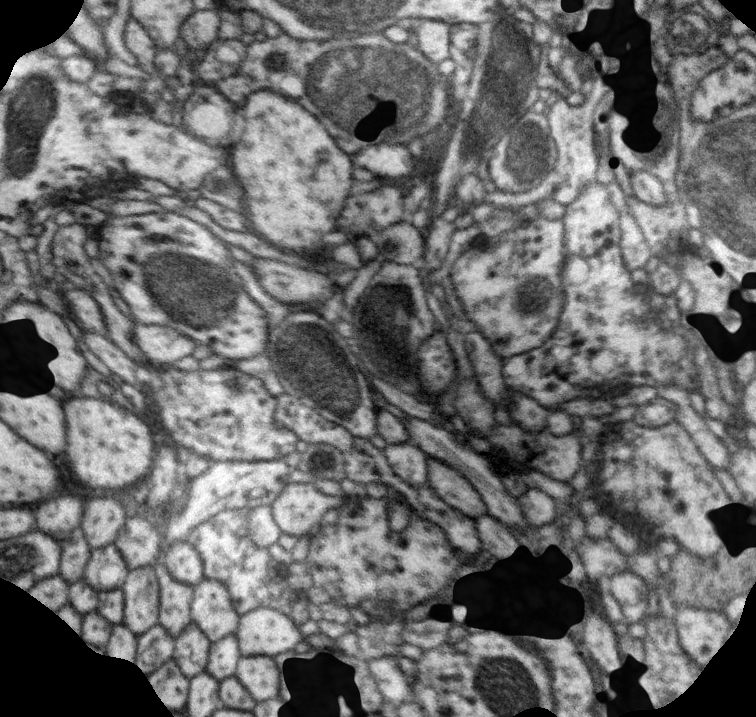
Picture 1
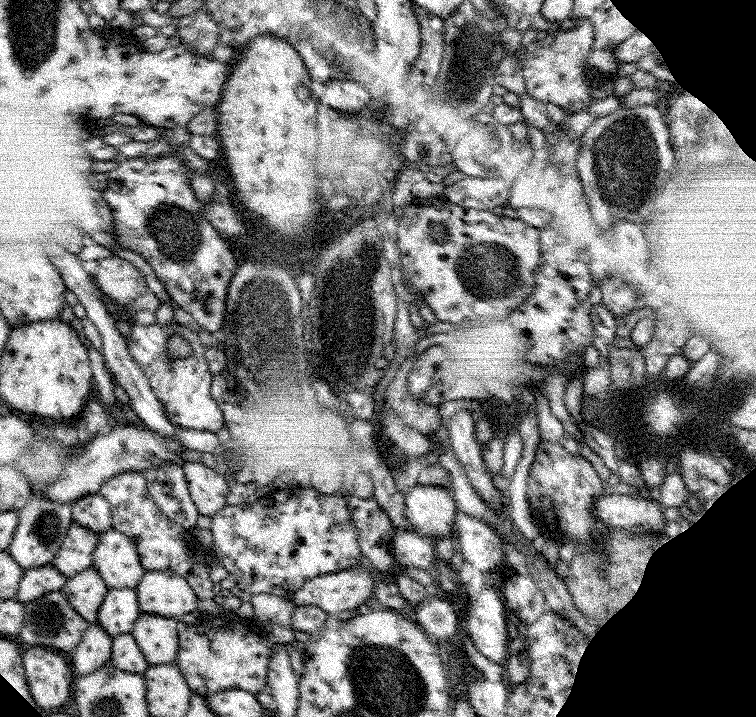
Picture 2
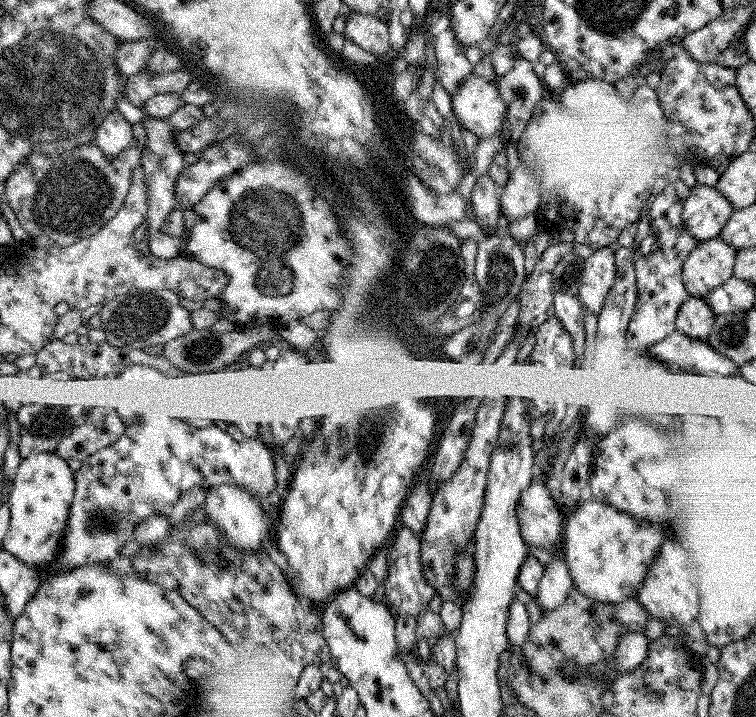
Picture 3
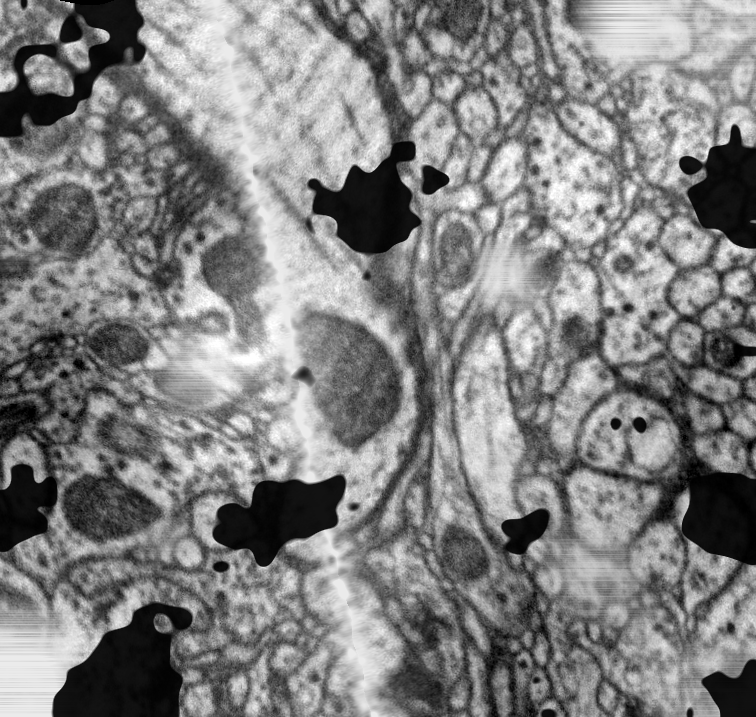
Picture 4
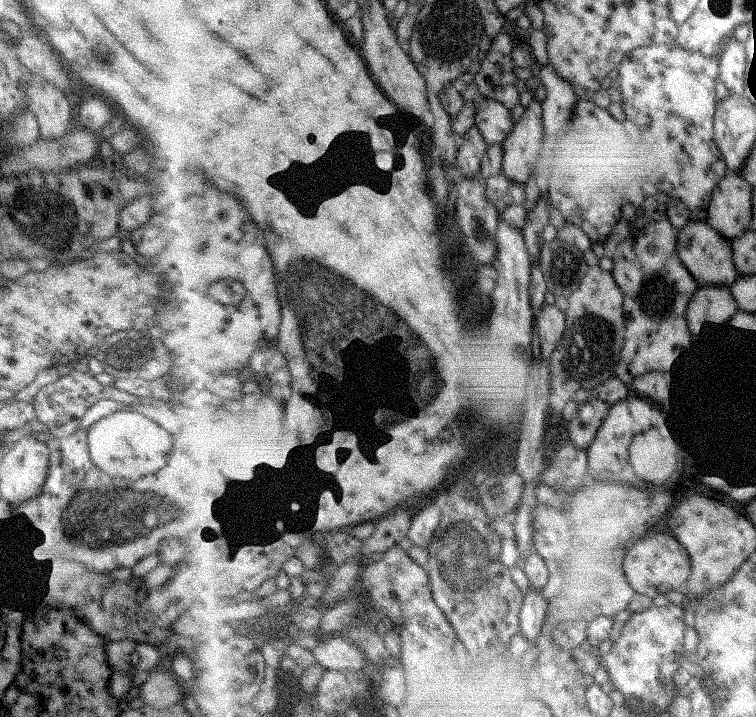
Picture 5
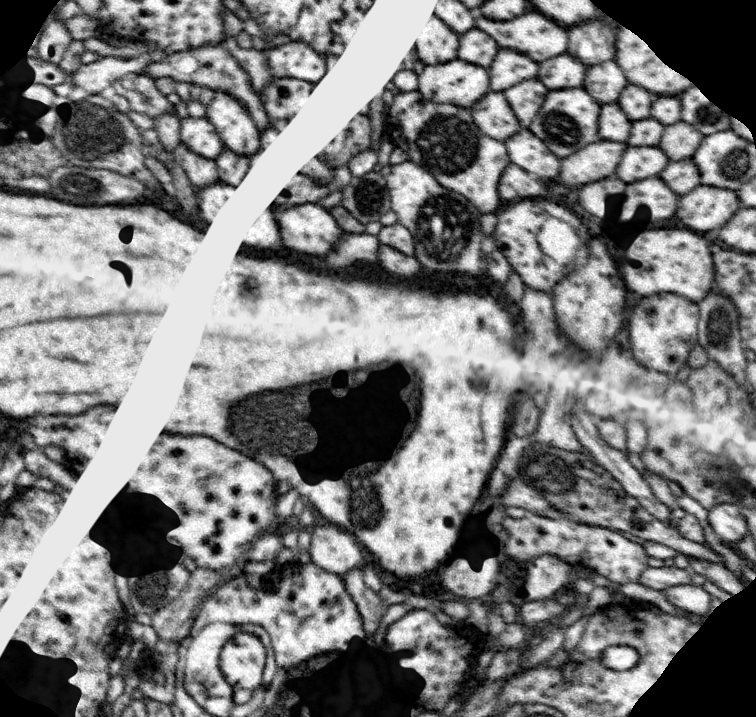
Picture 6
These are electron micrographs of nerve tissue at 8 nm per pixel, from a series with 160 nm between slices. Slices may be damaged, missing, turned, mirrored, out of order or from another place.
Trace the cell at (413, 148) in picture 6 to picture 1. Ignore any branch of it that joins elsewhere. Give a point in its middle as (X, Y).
(252, 577)

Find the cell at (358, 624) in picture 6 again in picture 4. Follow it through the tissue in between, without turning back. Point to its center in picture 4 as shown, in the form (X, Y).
(106, 494)

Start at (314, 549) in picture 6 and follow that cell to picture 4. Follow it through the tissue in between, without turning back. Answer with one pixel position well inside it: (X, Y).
(282, 437)

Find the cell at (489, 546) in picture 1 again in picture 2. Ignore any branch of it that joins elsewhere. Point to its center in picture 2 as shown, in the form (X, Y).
(409, 549)

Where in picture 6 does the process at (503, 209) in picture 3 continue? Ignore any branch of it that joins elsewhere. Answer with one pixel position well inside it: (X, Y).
(239, 132)

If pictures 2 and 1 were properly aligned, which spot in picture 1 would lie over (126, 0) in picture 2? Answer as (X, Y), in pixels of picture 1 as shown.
(131, 65)

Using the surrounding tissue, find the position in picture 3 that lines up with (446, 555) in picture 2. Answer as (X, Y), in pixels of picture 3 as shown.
(480, 51)

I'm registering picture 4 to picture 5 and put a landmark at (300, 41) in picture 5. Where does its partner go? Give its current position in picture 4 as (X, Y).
(305, 40)

